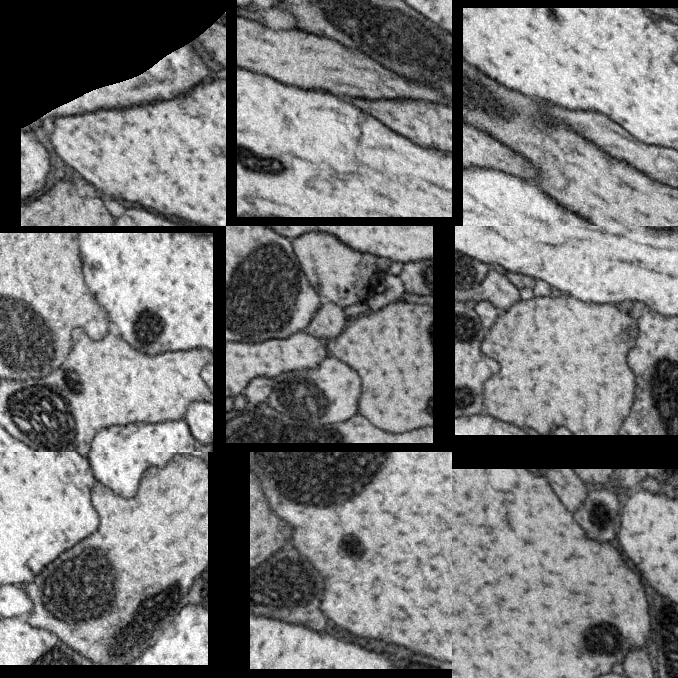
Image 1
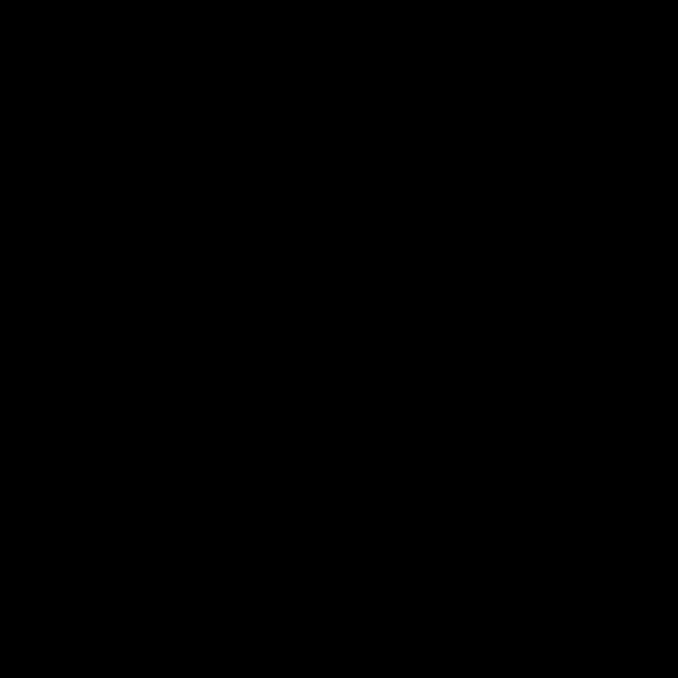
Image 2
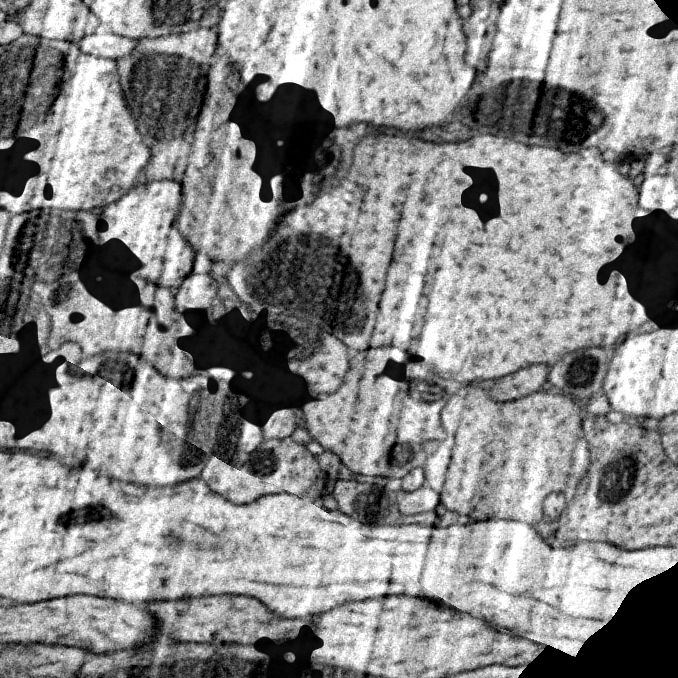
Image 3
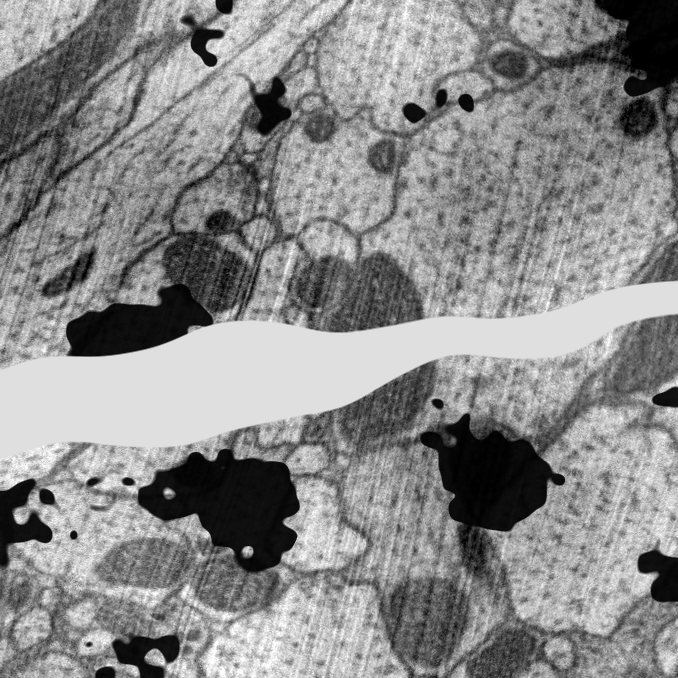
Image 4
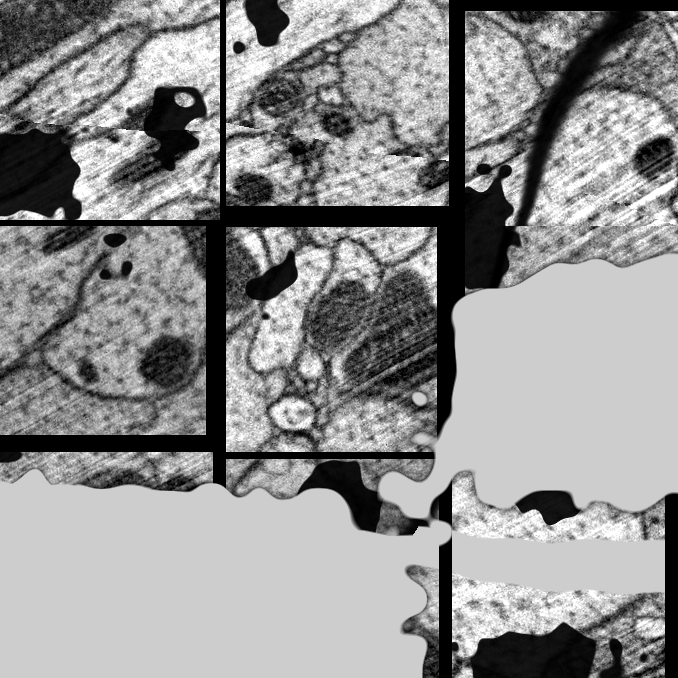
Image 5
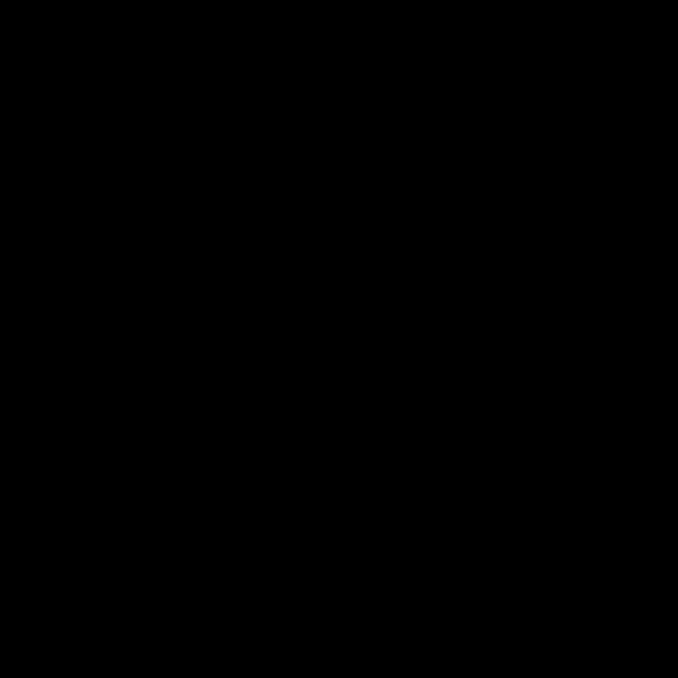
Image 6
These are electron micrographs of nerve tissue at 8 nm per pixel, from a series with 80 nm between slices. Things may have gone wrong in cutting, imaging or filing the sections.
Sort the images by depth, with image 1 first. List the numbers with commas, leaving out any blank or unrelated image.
1, 4, 3, 5

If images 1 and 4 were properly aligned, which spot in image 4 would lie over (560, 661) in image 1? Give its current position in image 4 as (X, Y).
(640, 179)

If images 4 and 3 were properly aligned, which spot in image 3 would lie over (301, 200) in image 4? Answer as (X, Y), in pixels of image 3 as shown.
(335, 414)

